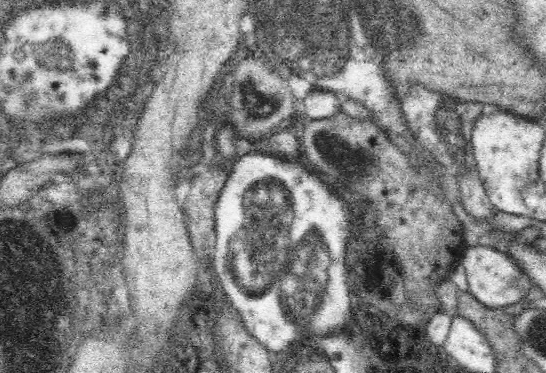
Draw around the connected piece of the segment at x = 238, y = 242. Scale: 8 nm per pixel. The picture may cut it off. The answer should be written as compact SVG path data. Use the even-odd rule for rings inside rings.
M253 150L240 158L237 158L230 164L231 173L222 186L220 196L215 204L216 212L216 244L212 264L215 266L218 280L223 288L224 298L227 299L236 311L243 318L244 326L250 335L258 339L268 352L278 354L282 350L286 350L292 341L302 335L308 339L316 337L325 337L330 333L342 333L349 329L355 321L352 318L352 305L350 305L350 290L348 290L348 282L346 282L346 244L348 244L351 224L350 212L348 204L343 198L338 198L335 192L331 192L330 187L322 182L320 177L316 176L310 170L307 170L304 163L298 159L294 161L286 161L280 155L271 153L266 150Z

